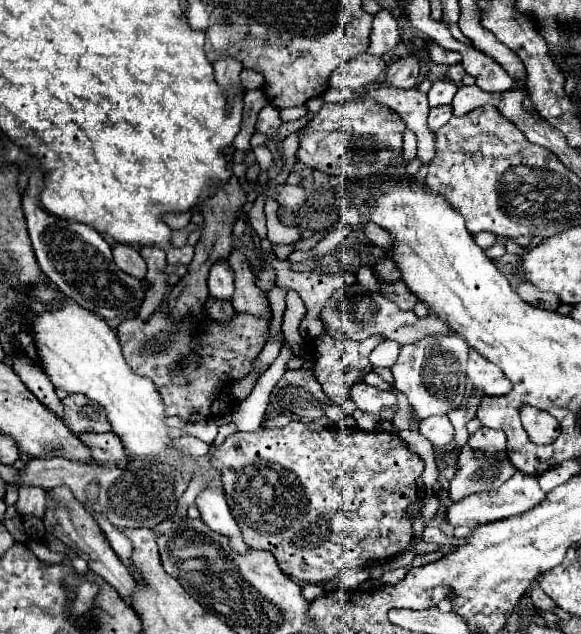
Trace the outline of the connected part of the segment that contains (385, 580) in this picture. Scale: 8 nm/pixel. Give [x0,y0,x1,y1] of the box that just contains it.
[381,568,406,584]

